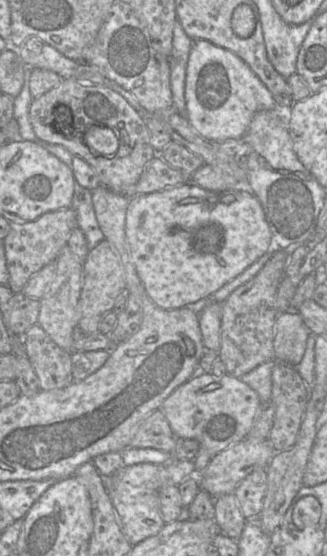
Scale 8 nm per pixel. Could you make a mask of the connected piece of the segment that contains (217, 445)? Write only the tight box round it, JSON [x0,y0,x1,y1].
[161,372,261,475]

